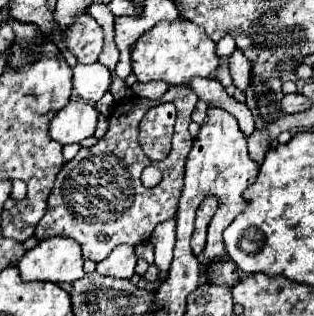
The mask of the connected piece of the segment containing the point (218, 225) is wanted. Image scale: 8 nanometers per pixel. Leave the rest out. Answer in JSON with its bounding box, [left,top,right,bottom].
[186,106,260,268]

